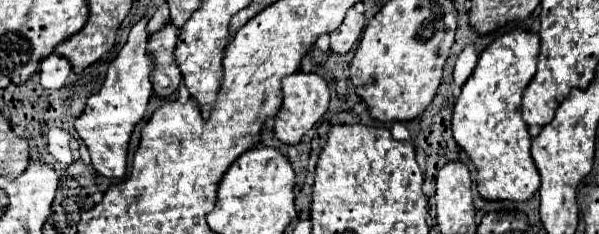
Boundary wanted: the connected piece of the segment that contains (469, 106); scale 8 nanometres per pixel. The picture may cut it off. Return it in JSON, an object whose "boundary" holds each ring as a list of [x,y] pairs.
{"boundary":[[[514,27],[496,37],[478,59],[474,73],[462,87],[452,115],[452,133],[456,143],[474,161],[478,179],[476,187],[484,199],[530,199],[538,185],[538,169],[530,155],[530,131],[522,121],[520,99],[536,73],[540,37],[524,27]]]}

